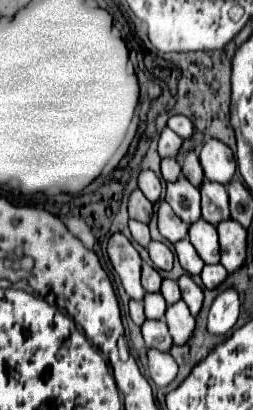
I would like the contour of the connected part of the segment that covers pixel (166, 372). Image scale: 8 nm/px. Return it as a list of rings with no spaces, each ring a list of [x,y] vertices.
[[[147,350],[149,356],[149,376],[157,384],[157,388],[169,386],[177,376],[177,362],[171,354],[159,350]]]

